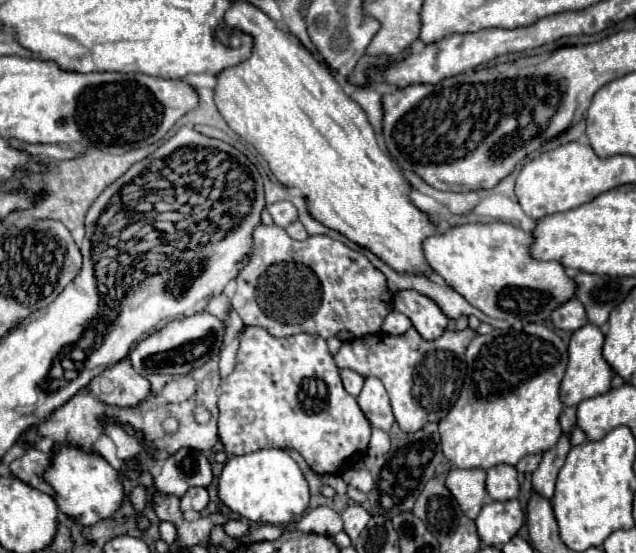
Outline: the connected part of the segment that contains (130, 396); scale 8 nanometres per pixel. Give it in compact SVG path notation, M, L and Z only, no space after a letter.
M121 360L115 366L107 368L99 380L111 382L111 392L101 392L95 388L97 400L109 406L121 406L121 408L135 408L139 402L143 402L147 396L151 396L151 384L147 378L137 374L129 360Z

